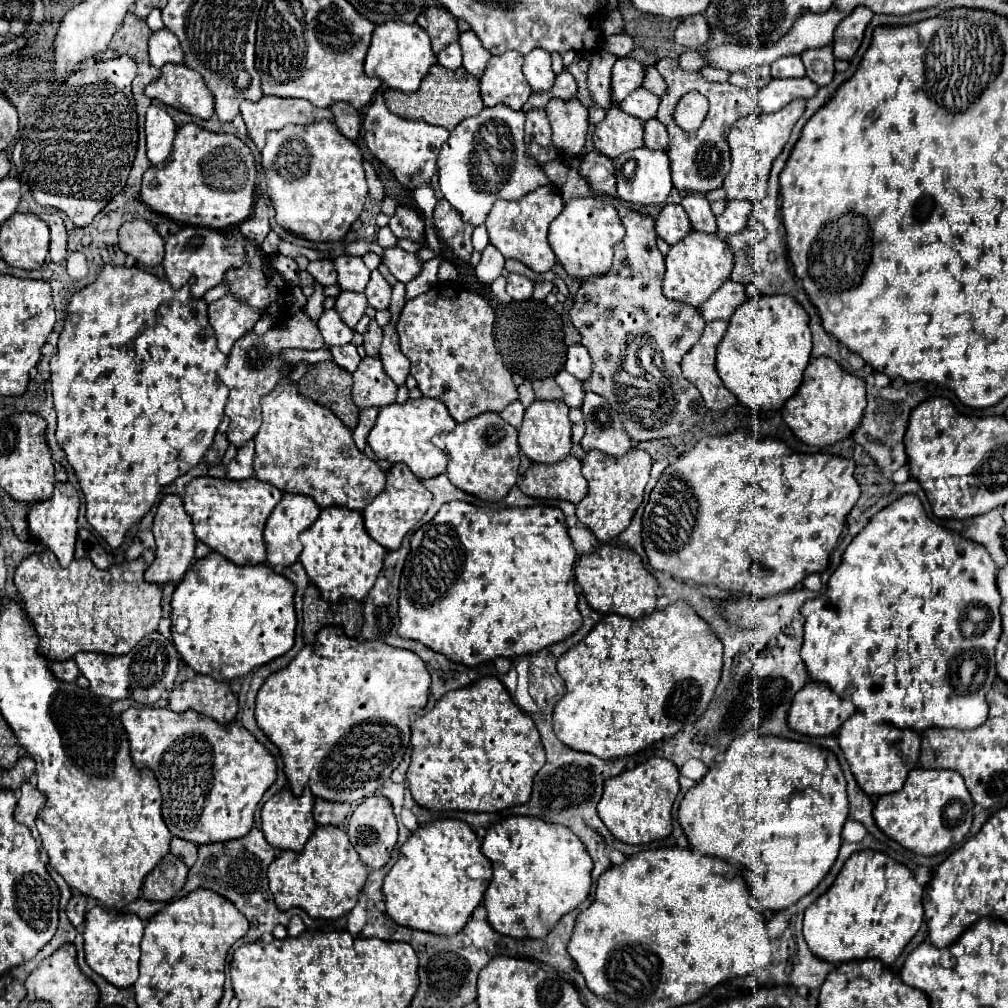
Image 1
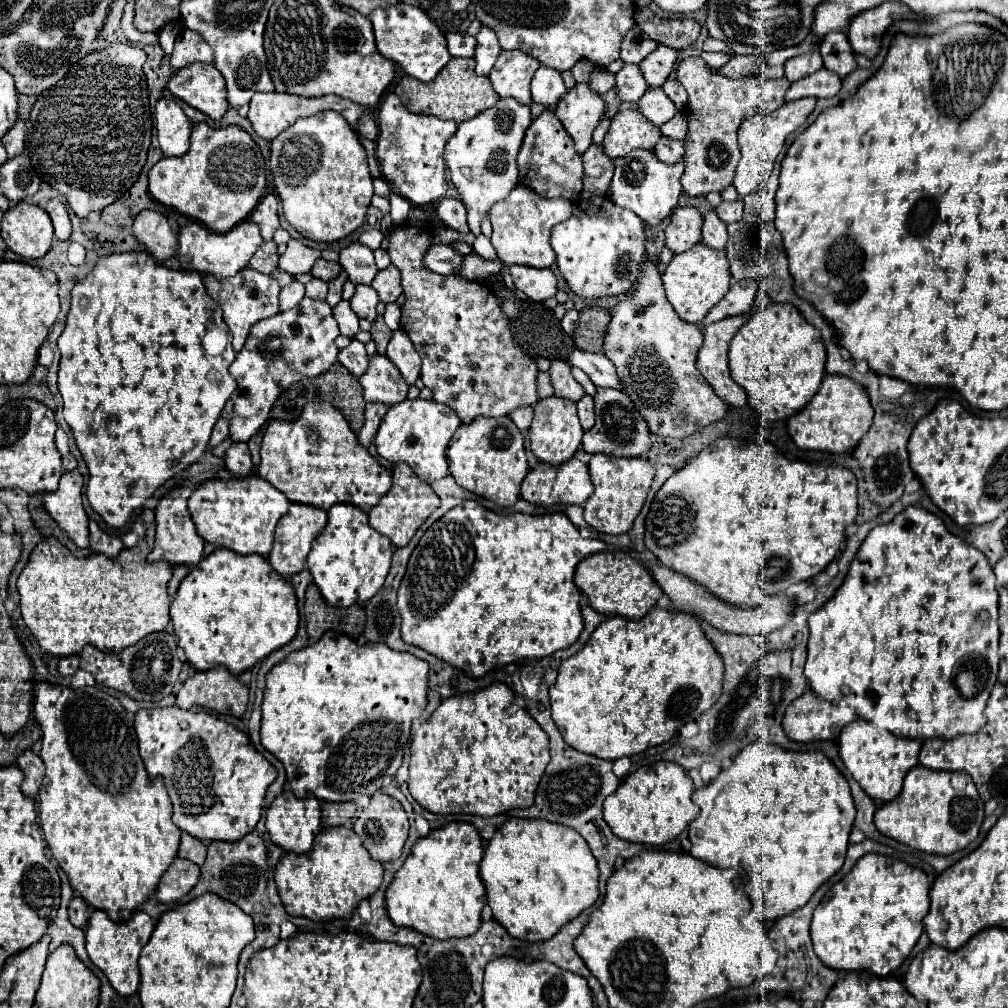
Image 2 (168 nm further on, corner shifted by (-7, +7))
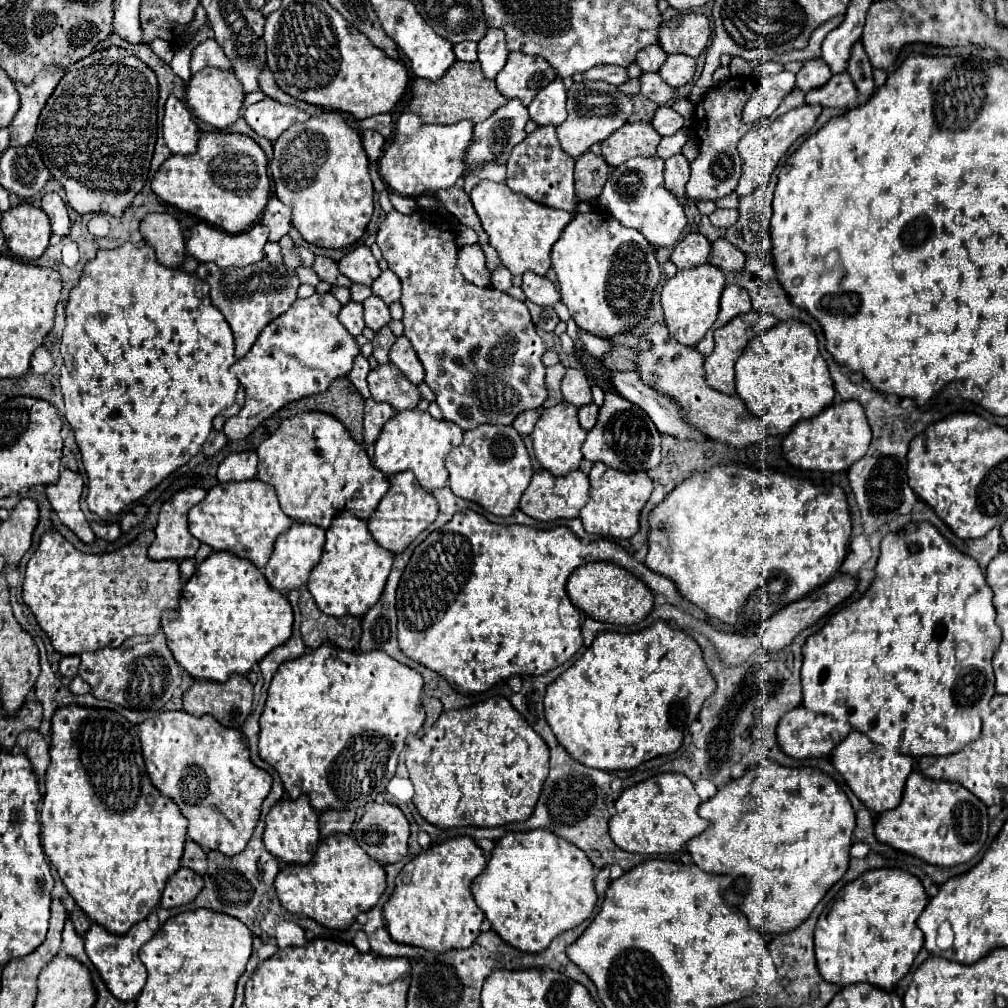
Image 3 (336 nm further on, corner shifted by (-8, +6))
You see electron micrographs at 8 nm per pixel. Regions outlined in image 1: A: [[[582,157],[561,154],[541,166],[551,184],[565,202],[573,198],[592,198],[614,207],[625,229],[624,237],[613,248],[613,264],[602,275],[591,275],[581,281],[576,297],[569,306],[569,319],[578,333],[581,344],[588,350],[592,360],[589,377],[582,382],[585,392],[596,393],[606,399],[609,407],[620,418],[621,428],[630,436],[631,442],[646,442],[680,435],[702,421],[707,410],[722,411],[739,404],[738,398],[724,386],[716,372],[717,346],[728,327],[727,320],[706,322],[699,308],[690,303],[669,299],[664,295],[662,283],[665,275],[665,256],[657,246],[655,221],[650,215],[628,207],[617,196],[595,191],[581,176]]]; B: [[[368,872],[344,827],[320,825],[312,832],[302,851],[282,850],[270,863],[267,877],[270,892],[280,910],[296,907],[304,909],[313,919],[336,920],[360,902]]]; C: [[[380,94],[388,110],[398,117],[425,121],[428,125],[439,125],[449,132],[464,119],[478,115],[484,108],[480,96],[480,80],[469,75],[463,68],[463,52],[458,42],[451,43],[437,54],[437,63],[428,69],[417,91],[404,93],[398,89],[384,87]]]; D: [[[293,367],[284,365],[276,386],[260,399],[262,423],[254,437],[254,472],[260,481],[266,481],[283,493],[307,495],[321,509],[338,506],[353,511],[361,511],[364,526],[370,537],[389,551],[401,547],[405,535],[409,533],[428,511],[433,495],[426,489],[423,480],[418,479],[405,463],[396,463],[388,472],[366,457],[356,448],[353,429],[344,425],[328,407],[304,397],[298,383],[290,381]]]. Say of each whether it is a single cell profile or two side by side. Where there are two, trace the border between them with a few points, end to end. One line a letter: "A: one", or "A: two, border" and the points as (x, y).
A: two, border (707, 322), (699, 338), (680, 362), (682, 375), (701, 394), (707, 409)
B: one
C: two, border (437, 62), (452, 69), (462, 67)
D: two, border (387, 472), (385, 485), (361, 512)

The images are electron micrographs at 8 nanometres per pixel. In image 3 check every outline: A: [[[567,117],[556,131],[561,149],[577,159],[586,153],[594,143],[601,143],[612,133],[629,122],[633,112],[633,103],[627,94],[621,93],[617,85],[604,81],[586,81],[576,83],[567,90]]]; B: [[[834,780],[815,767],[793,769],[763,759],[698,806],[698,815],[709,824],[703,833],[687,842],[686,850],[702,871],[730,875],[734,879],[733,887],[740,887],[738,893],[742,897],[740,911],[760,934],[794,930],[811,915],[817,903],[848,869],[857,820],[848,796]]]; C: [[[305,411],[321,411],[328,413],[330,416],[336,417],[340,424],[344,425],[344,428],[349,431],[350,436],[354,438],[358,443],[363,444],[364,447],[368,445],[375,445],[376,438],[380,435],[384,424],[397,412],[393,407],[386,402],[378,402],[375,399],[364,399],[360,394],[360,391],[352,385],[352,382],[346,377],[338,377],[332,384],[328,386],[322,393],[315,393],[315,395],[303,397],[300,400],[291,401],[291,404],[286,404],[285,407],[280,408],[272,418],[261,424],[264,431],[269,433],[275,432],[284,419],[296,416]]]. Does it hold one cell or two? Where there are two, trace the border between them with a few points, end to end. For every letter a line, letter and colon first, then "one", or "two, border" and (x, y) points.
A: one
B: one
C: two, border (365, 400), (362, 419), (363, 443)

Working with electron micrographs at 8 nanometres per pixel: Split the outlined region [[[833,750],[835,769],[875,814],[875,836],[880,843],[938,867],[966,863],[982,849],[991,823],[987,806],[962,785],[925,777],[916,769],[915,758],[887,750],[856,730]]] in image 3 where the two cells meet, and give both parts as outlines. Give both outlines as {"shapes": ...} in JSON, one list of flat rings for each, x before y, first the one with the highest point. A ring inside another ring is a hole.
{"shapes":[[[856,730,850,731,846,739,833,750,832,764,865,808,878,816,900,804,908,776,916,769,915,758,896,750,887,750]],[[913,769,900,804,875,816,875,836,900,854,906,852,938,867,952,867,972,860,982,849,990,823,986,804,968,789,953,782,929,779]]]}

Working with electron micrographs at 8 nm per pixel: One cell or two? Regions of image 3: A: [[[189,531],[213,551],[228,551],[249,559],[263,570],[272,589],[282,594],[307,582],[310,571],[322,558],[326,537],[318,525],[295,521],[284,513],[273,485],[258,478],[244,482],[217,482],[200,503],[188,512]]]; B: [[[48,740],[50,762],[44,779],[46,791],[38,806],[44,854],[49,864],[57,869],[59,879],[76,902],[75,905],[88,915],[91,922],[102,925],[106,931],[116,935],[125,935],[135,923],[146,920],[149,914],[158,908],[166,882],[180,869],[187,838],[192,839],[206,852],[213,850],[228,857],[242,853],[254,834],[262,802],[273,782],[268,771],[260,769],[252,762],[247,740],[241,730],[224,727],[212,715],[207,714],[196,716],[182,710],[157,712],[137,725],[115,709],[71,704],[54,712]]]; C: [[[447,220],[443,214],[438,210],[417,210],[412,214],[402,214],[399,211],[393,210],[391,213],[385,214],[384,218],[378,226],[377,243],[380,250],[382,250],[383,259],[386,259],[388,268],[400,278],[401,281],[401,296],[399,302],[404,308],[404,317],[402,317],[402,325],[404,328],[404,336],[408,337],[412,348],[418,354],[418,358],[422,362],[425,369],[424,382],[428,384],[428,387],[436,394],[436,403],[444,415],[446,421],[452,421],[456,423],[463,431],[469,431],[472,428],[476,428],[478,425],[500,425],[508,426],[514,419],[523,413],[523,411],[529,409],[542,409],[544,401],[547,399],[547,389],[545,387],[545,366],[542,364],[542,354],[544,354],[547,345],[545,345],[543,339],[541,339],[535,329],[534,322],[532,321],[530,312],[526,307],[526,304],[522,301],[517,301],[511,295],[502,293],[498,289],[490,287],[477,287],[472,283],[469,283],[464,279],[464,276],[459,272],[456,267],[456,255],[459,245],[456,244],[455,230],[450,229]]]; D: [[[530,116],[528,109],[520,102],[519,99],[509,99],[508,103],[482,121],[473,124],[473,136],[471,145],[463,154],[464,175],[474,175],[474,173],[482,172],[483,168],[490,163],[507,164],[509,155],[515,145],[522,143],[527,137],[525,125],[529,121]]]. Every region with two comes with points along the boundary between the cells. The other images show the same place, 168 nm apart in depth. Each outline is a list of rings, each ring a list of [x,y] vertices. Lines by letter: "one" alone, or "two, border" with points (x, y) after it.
A: two, border (293, 520), (288, 528), (273, 542), (271, 553), (262, 567), (263, 569)
B: two, border (138, 725), (136, 732), (141, 757), (151, 784), (179, 808), (187, 821), (187, 837)
C: one
D: one

